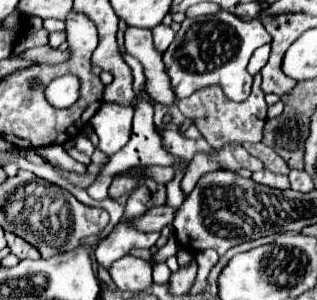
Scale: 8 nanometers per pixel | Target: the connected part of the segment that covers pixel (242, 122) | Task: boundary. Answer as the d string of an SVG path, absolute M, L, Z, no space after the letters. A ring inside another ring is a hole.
M254 76L252 94L244 102L232 102L224 98L224 94L218 90L218 86L202 88L194 92L192 96L178 102L180 112L194 122L194 126L200 130L200 134L208 140L208 144L216 150L224 148L226 144L242 144L242 142L260 142L262 140L262 126L266 122L266 102L264 94L260 90L262 76Z

